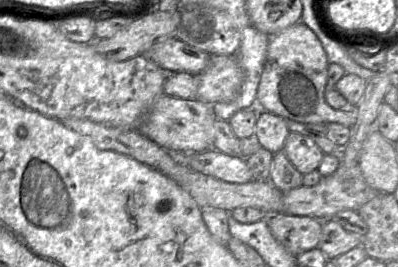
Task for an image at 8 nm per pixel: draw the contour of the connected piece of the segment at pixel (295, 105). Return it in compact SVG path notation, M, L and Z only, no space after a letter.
M301 21L271 36L257 90L257 109L301 123L336 122L351 128L356 111L334 109L326 101L328 66L327 54L317 35Z

